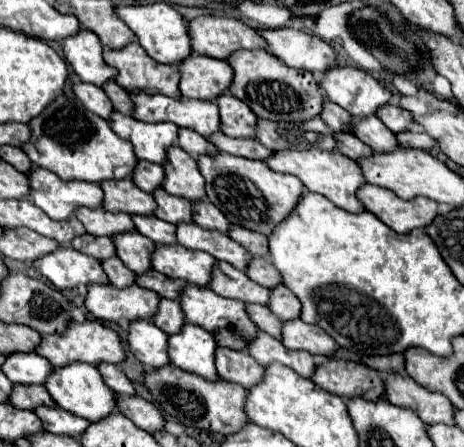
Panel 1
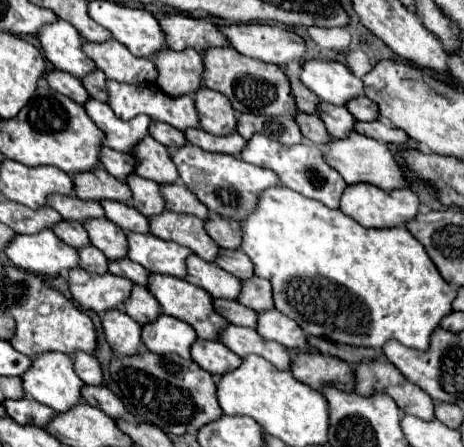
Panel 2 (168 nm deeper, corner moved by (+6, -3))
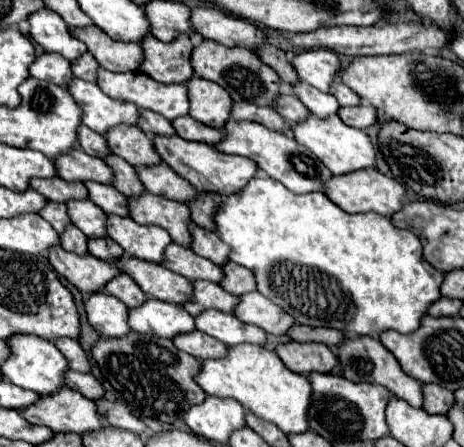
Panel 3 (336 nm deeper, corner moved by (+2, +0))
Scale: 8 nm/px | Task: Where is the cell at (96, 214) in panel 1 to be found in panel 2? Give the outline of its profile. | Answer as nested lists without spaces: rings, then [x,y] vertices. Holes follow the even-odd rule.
[[[52,195],[48,197],[48,205],[54,207],[66,221],[90,221],[90,219],[106,219],[104,209],[96,201],[82,201],[76,195],[64,197],[64,195]]]

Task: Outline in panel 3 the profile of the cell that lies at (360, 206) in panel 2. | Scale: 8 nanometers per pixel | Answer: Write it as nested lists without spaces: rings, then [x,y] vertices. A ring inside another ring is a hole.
[[[368,168],[368,170],[354,170],[352,174],[340,174],[340,176],[332,176],[322,190],[336,206],[344,208],[348,214],[358,214],[358,212],[376,212],[382,216],[392,216],[394,212],[398,212],[404,202],[402,198],[406,196],[406,188],[394,180],[388,178],[384,174],[380,174],[376,168]]]

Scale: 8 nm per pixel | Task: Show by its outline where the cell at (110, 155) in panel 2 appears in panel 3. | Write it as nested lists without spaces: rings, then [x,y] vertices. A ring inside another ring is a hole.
[[[80,124],[78,138],[80,138],[80,148],[82,148],[86,154],[98,156],[98,158],[104,158],[106,154],[110,154],[104,136],[102,136],[102,134],[96,134],[94,130],[88,130],[88,126],[84,126],[84,124]]]

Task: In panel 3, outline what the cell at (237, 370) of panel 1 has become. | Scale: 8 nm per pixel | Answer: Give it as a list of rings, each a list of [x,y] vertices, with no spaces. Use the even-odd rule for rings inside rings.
[[[192,330],[188,334],[180,334],[180,336],[172,338],[172,342],[174,342],[174,346],[178,346],[178,350],[184,350],[198,360],[224,358],[226,350],[228,350],[224,344],[216,342],[214,338],[208,338],[206,334],[200,334],[198,330]]]

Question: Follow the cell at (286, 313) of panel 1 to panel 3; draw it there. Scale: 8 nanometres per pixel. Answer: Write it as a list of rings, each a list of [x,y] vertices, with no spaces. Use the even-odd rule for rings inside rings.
[[[226,262],[222,266],[222,270],[224,270],[224,278],[218,284],[226,292],[230,292],[234,296],[240,296],[240,294],[246,294],[246,292],[256,290],[256,280],[252,278],[252,272],[246,270],[244,266],[234,264],[234,262]]]

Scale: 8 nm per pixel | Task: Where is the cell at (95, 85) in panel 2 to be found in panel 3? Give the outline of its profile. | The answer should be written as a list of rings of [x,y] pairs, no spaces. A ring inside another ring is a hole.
[[[84,52],[80,58],[76,58],[76,62],[72,64],[72,74],[76,78],[88,80],[88,82],[96,82],[96,70],[98,70],[98,62],[94,60],[94,56],[90,52]]]

